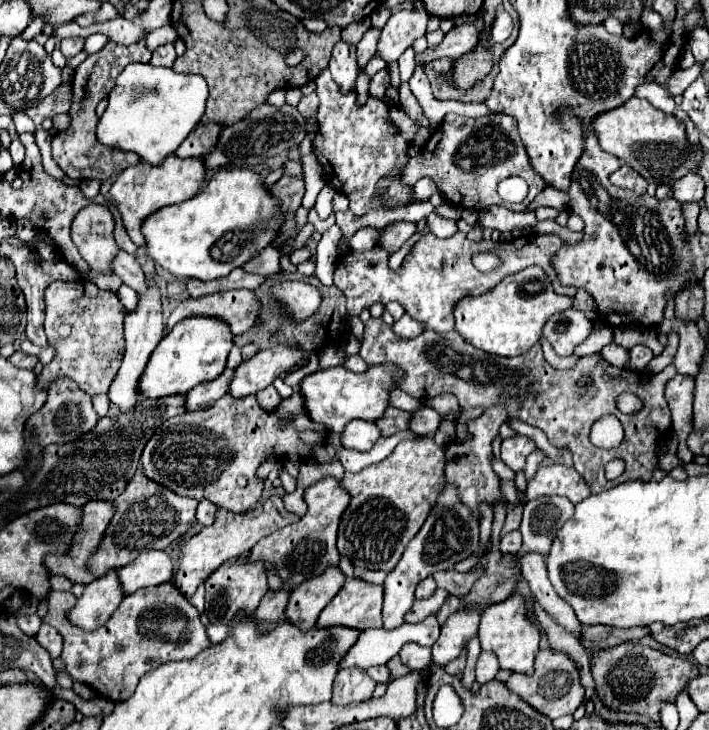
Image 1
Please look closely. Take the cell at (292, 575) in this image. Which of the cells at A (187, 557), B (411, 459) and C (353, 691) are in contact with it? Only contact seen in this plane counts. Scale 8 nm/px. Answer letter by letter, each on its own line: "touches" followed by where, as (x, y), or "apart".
A: touches (273, 532)
B: touches (342, 515)
C: apart

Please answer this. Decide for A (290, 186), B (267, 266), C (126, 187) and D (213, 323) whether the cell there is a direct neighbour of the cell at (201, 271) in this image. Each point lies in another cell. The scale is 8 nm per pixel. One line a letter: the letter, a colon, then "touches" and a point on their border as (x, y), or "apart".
A: touches (276, 200)
B: touches (256, 253)
C: touches (165, 206)
D: apart

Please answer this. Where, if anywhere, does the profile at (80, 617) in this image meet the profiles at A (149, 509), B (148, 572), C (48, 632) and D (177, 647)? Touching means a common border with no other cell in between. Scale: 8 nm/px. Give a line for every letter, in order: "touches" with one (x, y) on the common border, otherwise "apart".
A: touches (106, 571)
B: touches (120, 583)
C: apart
D: touches (95, 628)

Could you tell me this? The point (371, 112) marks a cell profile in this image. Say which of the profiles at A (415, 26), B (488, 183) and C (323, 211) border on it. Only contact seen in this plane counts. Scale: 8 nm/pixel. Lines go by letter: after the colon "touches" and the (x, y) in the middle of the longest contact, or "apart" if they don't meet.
A: apart
B: touches (403, 172)
C: touches (332, 186)

